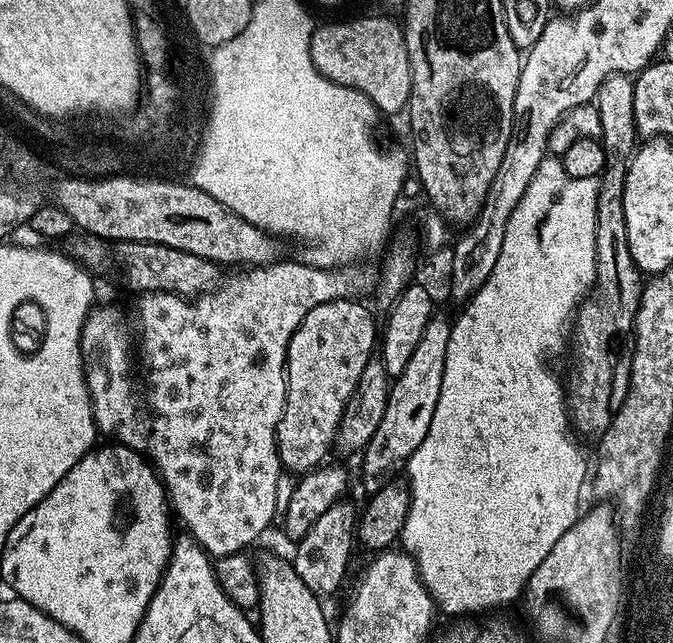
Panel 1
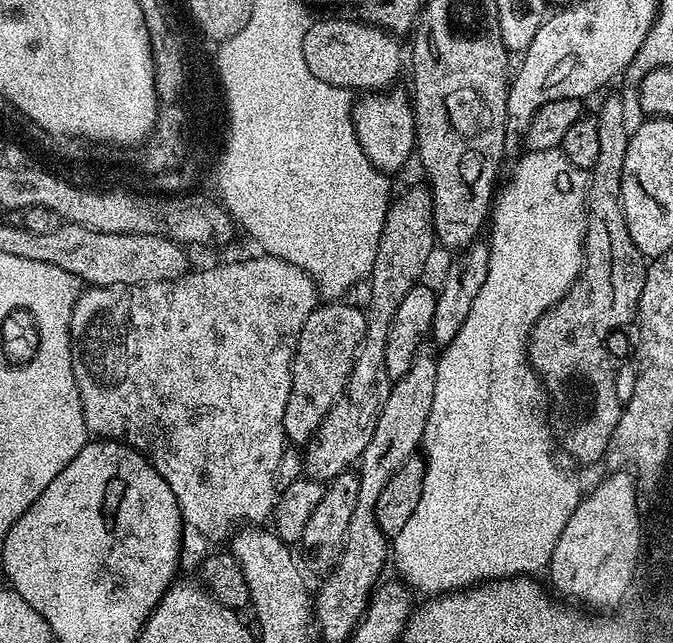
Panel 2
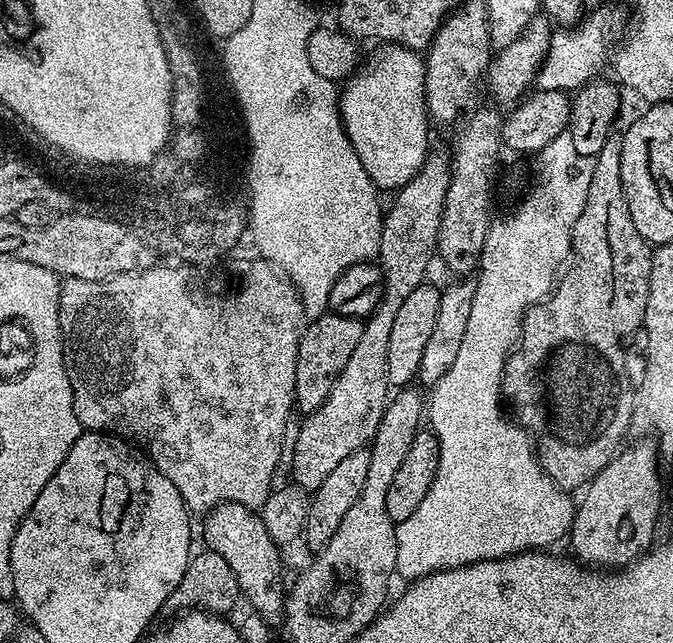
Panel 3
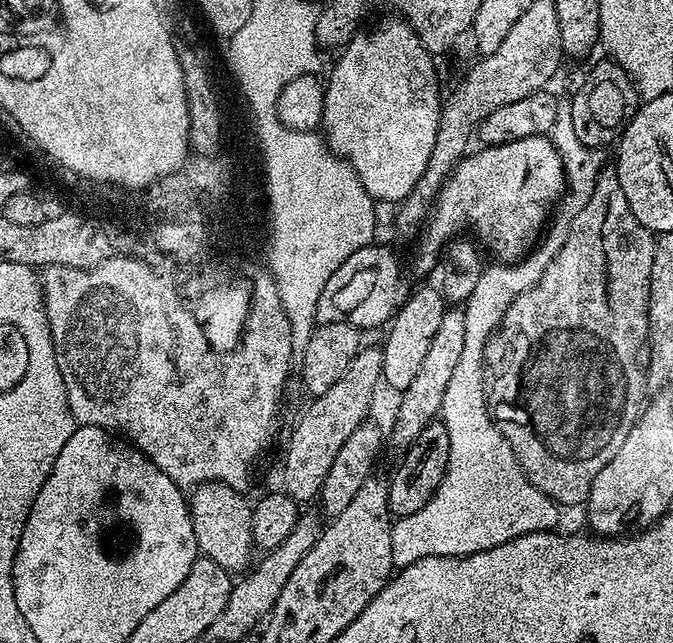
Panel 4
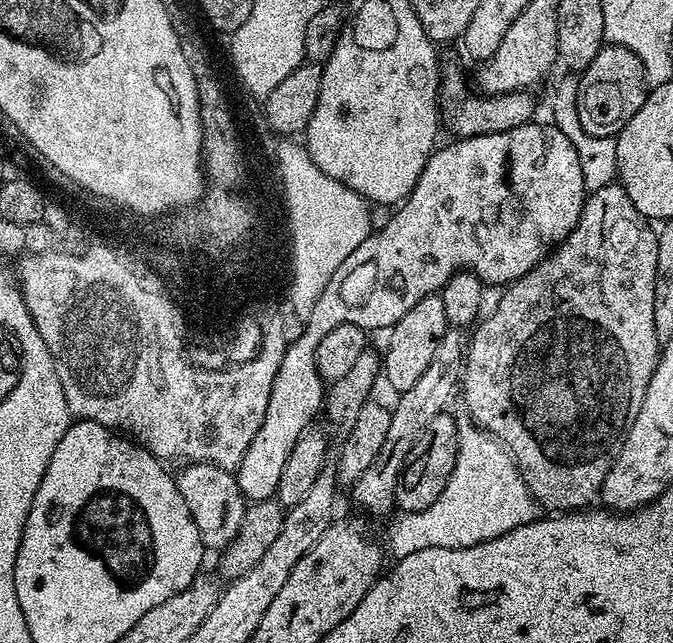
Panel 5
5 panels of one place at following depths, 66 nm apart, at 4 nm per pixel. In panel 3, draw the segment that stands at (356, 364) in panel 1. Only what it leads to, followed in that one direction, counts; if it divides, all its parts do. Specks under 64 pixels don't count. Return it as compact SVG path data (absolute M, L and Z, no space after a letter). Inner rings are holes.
M329 311L317 320L311 321L300 333L300 345L298 346L298 362L296 363L296 399L294 401L297 409L301 408L301 413L307 414L318 410L326 402L334 382L346 370L346 362L350 362L350 353L353 352L354 346L362 338L363 323L355 316L339 316L337 312Z

